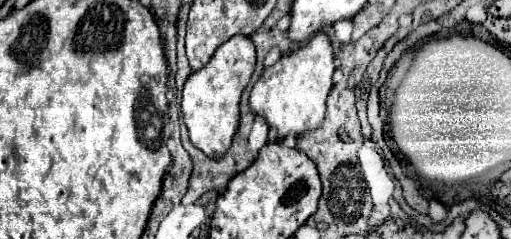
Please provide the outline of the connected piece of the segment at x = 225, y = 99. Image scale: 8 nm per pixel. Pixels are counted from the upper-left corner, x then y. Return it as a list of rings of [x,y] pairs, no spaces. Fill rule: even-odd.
[[[236,36],[216,50],[214,58],[202,70],[190,74],[182,92],[182,114],[188,128],[190,142],[208,158],[222,158],[232,144],[240,120],[240,96],[256,64],[256,48],[250,38]]]

